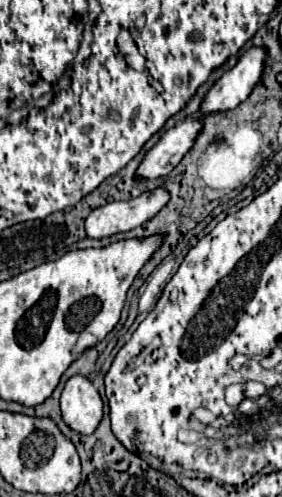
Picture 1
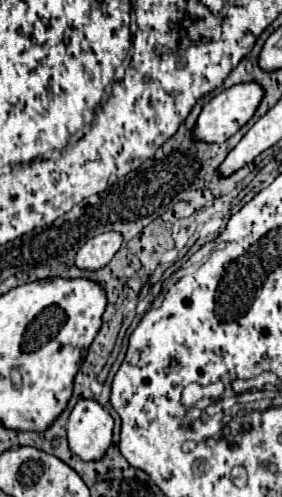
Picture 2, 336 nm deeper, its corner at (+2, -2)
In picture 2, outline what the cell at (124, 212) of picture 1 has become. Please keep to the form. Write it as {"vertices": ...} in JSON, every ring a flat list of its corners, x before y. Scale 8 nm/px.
{"vertices":[[118,231,100,233,100,235,88,239,76,253,76,265,80,269,100,269,114,257,114,253,120,249,122,241,124,241,124,237]]}

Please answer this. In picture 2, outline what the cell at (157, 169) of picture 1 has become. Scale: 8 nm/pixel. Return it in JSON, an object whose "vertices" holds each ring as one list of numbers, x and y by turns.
{"vertices":[[242,83,242,85,234,85,230,89,224,89,222,93,218,93,214,99,210,99,198,119,196,125,192,129,192,141,194,143,224,143,228,137,232,137,252,115,254,109,258,107,258,101,262,99,262,87,254,85,254,83]]}

